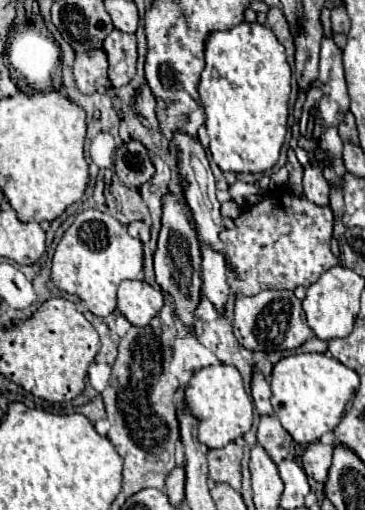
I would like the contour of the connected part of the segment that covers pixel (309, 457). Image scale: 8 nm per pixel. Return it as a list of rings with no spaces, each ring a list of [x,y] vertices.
[[[323,442],[309,444],[303,454],[303,468],[307,476],[323,484],[327,480],[327,470],[331,468],[331,456],[333,456],[331,444],[323,444]]]

